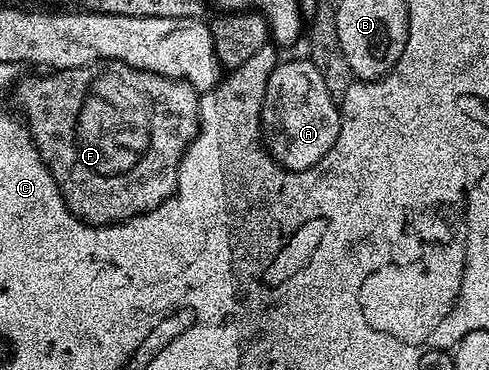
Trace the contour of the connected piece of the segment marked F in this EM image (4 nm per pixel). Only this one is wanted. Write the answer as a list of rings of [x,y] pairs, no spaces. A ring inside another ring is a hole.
[[[97,61],[94,65],[84,65],[74,69],[59,69],[44,74],[46,77],[29,77],[18,80],[17,105],[21,108],[20,116],[27,126],[29,134],[33,136],[35,147],[41,153],[45,166],[51,171],[67,207],[81,221],[89,225],[117,225],[121,221],[131,219],[140,213],[146,213],[149,209],[159,207],[177,189],[177,172],[181,156],[185,153],[193,138],[197,136],[201,124],[201,102],[197,90],[193,89],[185,81],[174,77],[164,77],[158,73],[139,71],[130,65],[124,65],[118,61]]]

